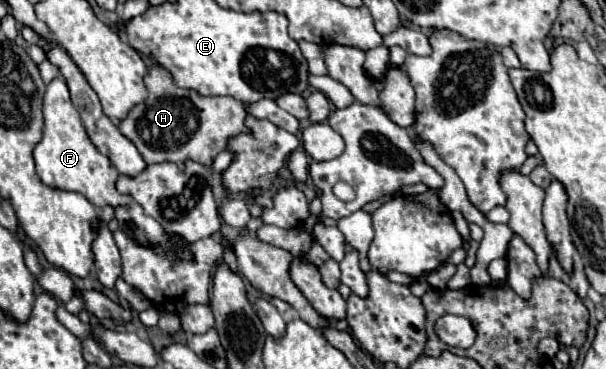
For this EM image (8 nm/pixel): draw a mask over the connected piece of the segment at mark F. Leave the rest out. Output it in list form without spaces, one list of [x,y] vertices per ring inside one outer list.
[[[55,78],[53,82],[47,84],[47,92],[43,96],[43,116],[45,116],[43,140],[37,144],[37,148],[33,152],[35,164],[37,164],[37,176],[41,178],[41,182],[51,188],[57,188],[57,190],[79,192],[93,206],[99,206],[99,208],[103,208],[103,206],[127,208],[131,204],[131,198],[119,194],[115,188],[119,172],[109,162],[109,158],[103,156],[91,144],[91,140],[81,124],[79,112],[71,104],[69,88],[63,78]]]

